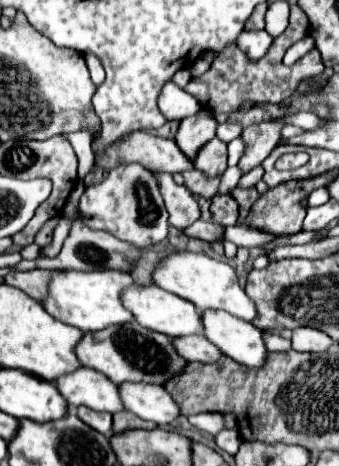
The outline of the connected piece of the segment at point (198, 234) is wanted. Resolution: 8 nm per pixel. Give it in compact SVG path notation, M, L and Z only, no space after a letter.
M197 220L193 222L191 226L187 226L183 230L187 236L195 236L195 238L201 238L205 242L215 242L221 234L223 234L223 228L219 224L213 224L213 222L207 222L207 220Z

